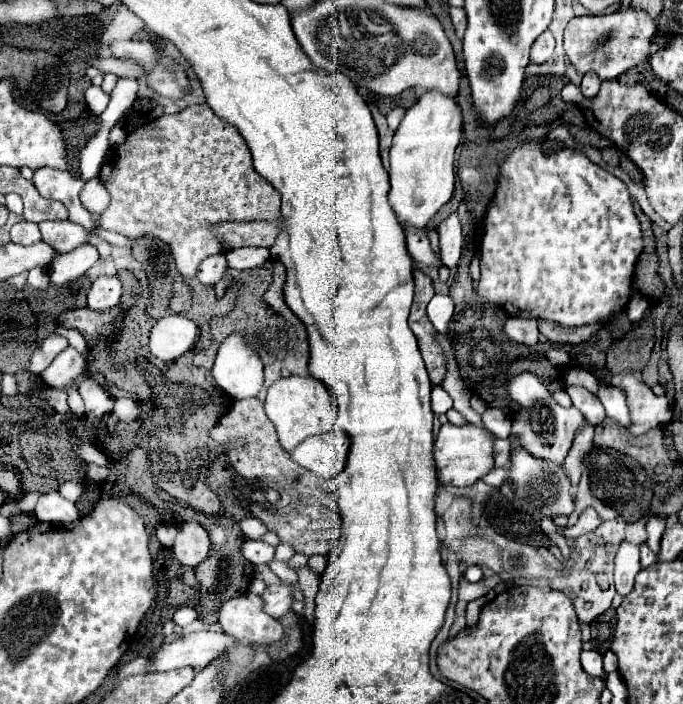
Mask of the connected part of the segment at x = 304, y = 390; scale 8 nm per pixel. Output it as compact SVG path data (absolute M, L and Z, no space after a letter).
M280 377L268 387L264 409L278 433L280 445L288 455L306 437L330 431L336 425L338 415L334 397L330 397L326 385L314 377Z

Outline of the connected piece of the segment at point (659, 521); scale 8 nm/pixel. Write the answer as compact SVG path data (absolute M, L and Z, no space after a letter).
M658 515L646 517L646 533L648 533L646 543L654 553L658 553L658 549L660 549L660 537L664 533L664 527L666 527L666 519L662 515L660 517Z

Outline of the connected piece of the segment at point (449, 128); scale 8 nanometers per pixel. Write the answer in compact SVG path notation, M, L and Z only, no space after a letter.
M426 91L402 119L390 149L390 205L400 225L426 231L428 221L454 191L454 151L462 135L462 115L454 99Z

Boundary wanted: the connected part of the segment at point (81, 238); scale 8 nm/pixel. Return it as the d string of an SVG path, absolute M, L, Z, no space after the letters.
M64 219L64 221L42 221L40 225L42 239L52 245L60 253L68 253L84 243L88 243L90 234L82 225L78 227L74 221Z

